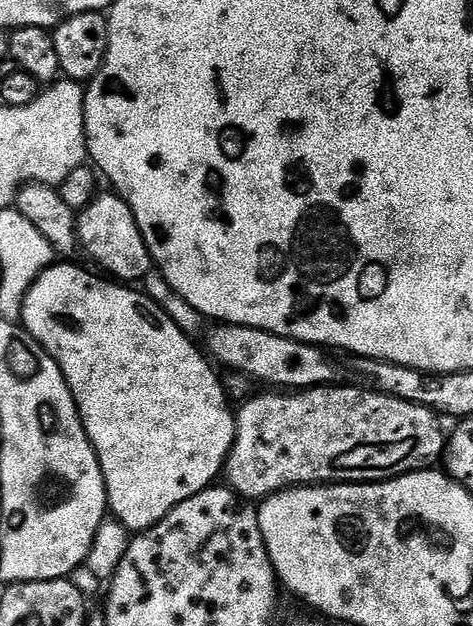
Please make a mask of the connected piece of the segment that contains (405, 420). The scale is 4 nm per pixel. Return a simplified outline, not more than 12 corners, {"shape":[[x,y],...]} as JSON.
{"shape":[[344,384],[238,407],[248,500],[386,482],[445,454],[435,411]]}

